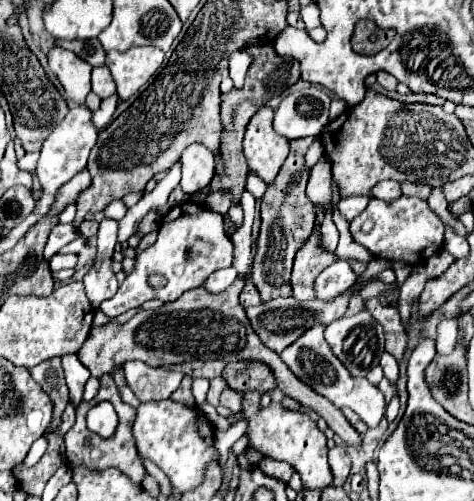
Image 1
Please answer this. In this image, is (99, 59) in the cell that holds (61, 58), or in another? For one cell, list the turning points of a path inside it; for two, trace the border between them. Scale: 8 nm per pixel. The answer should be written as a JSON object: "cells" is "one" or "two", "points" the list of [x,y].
{"cells":"two","points":[[55,44],[59,44],[69,51],[74,51],[83,61],[86,61],[94,68]]}

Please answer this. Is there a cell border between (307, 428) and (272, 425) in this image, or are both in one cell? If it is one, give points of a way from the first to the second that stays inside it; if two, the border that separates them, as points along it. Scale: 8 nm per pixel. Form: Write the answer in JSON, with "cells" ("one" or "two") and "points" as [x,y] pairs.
{"cells":"one","points":[[293,426]]}

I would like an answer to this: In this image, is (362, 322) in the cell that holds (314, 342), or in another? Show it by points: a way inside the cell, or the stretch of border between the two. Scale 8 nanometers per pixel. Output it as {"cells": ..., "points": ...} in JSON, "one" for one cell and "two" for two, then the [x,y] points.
{"cells":"two","points":[[326,326],[324,336],[331,351],[339,358],[339,361],[343,363],[352,376],[366,377]]}

